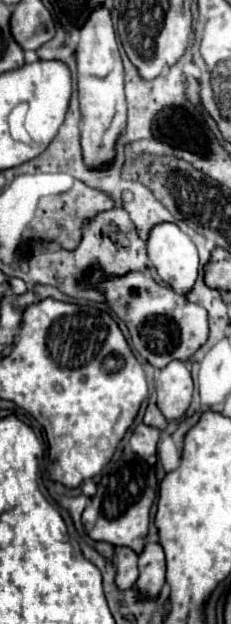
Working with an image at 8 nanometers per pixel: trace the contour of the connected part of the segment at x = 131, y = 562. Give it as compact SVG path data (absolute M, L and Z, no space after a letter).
M115 548L117 560L117 576L115 576L115 584L119 590L129 590L135 586L135 580L139 578L139 570L137 570L137 554L131 548Z

